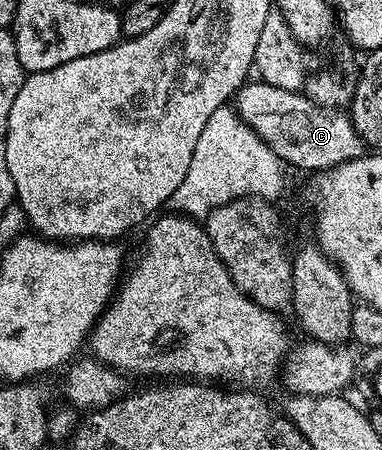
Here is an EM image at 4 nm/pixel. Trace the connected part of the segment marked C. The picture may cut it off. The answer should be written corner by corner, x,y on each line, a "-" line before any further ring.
248,81
235,92
233,106
241,121
292,168
300,167
306,173
328,171
330,167
360,159
365,154
363,138
355,131
350,114
320,107
298,91
277,89
277,85
262,81

